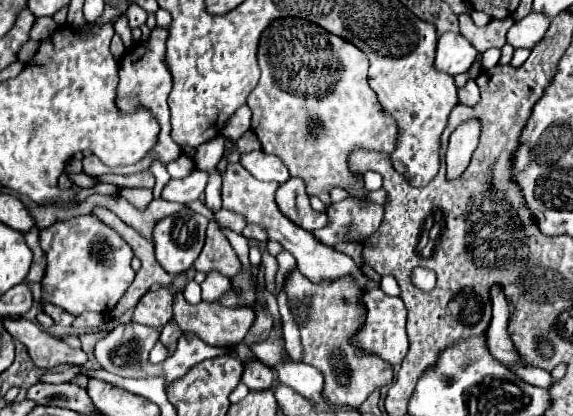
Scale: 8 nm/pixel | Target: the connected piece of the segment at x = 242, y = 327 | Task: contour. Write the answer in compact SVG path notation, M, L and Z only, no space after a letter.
M177 294L175 306L173 306L173 320L183 332L197 334L203 342L209 342L213 346L231 346L231 344L239 344L245 338L251 324L255 322L255 312L249 308L227 308L227 306L209 304L209 302L199 302L193 306L185 302L183 294Z

